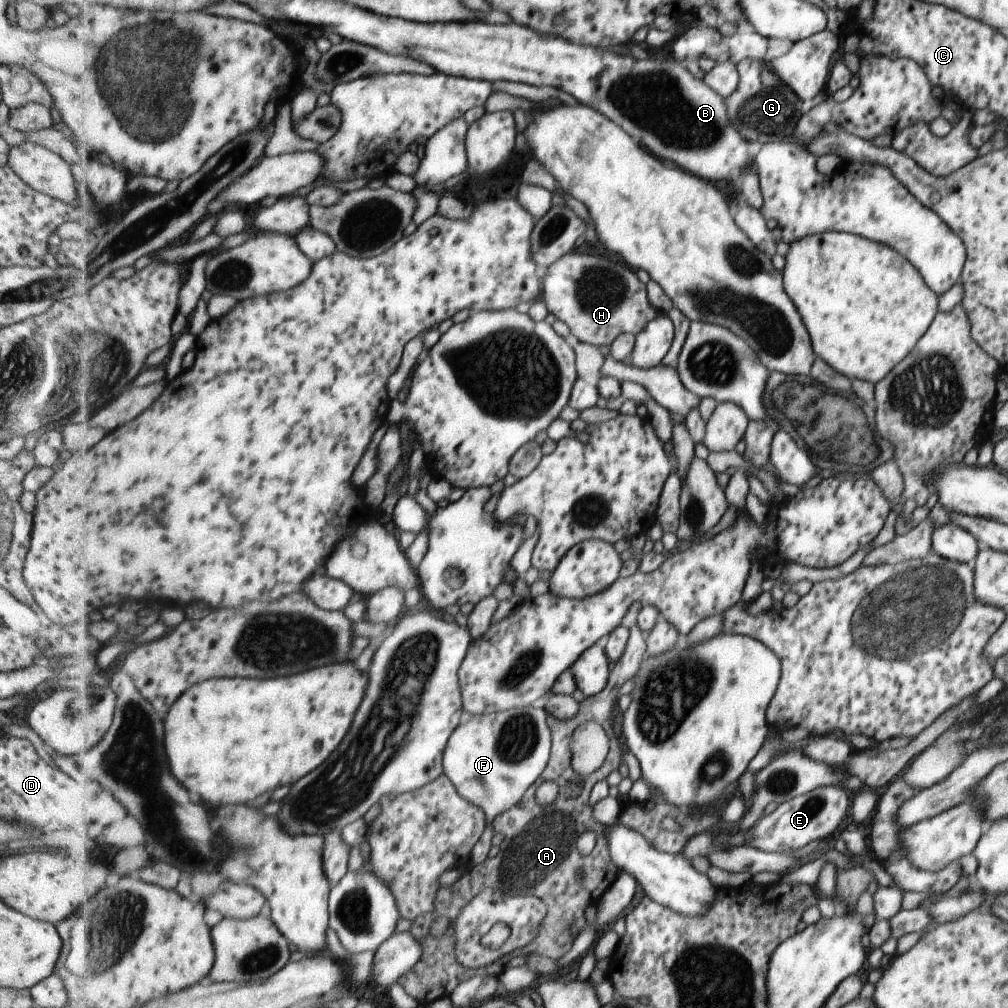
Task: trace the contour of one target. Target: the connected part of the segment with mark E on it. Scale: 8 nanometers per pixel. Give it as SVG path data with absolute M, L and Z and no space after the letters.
M834 785L821 786L818 790L801 794L799 797L779 804L771 814L763 814L744 832L743 846L769 853L797 852L797 848L809 844L811 840L831 836L831 832L845 818L847 808L849 808L849 796L845 788L841 790Z

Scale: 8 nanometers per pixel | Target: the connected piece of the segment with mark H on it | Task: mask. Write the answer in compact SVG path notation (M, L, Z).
M569 252L549 267L543 279L543 300L549 313L566 323L570 334L581 342L611 347L624 333L642 333L659 314L649 298L647 286L623 262L601 254Z

